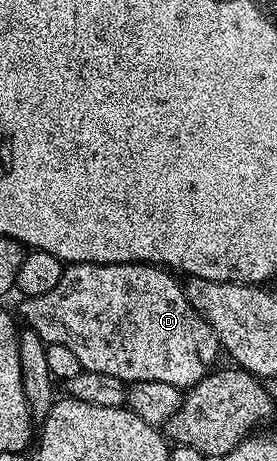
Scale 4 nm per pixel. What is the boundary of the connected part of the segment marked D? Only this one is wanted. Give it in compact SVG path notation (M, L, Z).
M73 263L64 266L61 281L57 281L56 287L51 292L41 293L41 297L24 298L19 311L23 314L22 322L33 328L42 337L44 343L65 345L73 349L73 353L81 360L84 371L109 373L109 377L121 377L128 385L141 381L165 381L180 389L190 389L211 374L216 366L215 358L221 355L221 348L219 338L215 336L213 329L199 316L197 309L193 309L193 305L187 299L187 295L183 292L183 283L174 278L178 279L170 270L150 263Z

